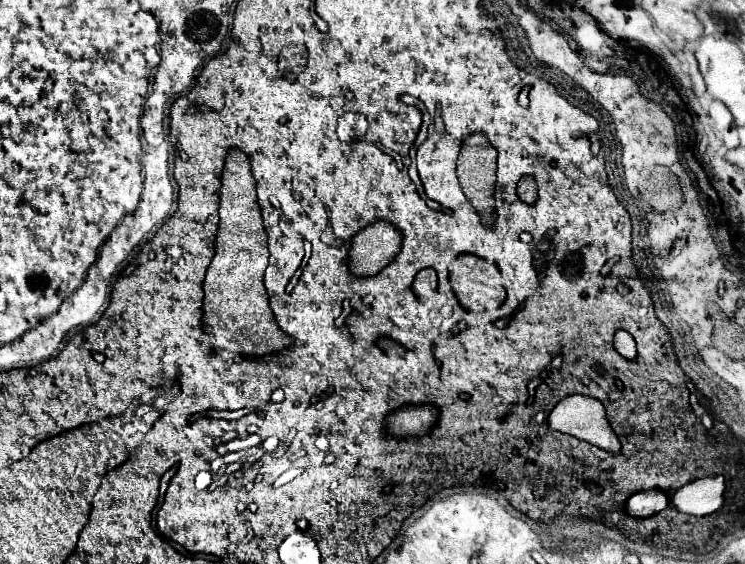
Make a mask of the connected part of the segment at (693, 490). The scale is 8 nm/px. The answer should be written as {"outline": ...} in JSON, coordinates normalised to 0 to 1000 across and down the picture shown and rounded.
{"outline":[[[950,844],[918,858],[905,879],[902,894],[921,911],[950,915],[972,897],[974,855],[969,844]]]}

